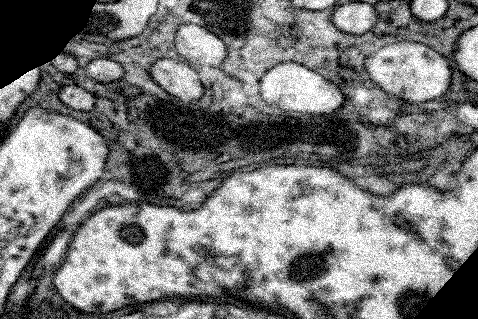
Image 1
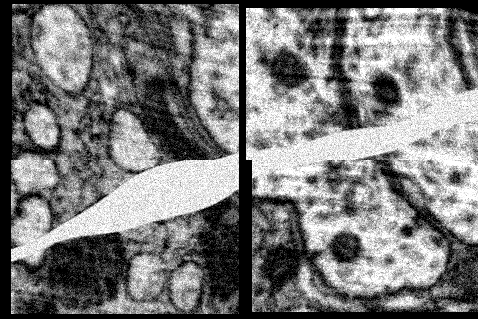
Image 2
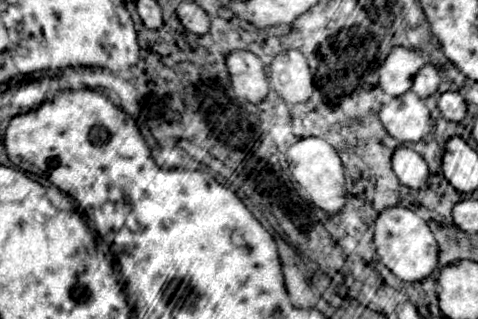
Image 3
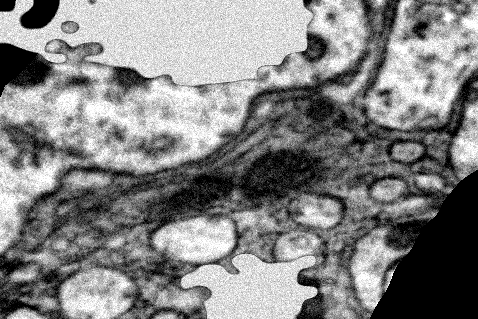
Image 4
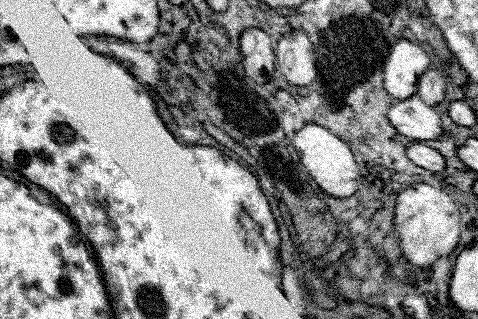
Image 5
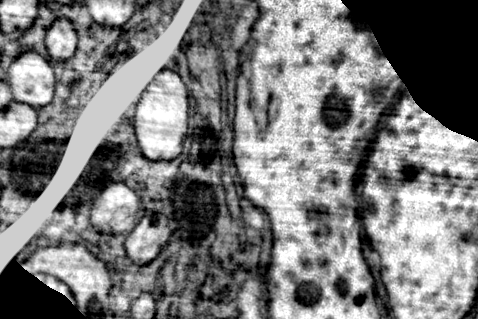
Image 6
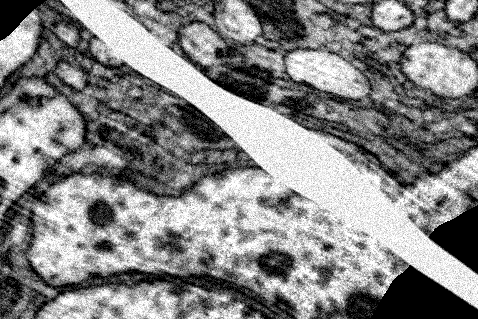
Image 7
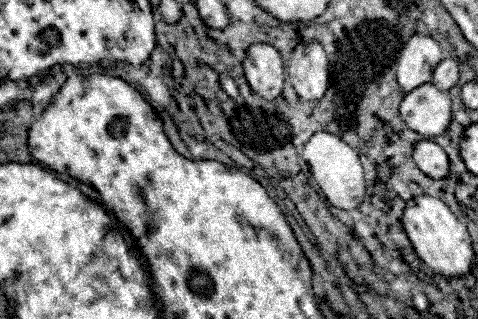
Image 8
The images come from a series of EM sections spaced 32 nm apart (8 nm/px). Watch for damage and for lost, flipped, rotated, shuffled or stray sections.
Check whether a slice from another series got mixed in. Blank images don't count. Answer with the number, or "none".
none

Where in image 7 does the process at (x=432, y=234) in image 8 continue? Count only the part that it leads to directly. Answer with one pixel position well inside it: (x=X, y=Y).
(x=448, y=73)

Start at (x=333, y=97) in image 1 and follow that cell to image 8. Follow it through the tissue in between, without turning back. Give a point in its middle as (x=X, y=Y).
(x=334, y=164)

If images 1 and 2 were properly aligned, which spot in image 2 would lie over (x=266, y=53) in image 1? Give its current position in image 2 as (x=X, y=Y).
(x=115, y=178)

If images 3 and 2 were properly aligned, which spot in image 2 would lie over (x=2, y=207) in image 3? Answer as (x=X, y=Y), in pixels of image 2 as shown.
(x=470, y=198)

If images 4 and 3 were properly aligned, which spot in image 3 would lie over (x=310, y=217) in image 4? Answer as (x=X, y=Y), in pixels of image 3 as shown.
(x=257, y=80)

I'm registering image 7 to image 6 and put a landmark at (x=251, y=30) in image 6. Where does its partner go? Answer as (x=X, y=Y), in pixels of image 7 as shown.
(x=387, y=173)

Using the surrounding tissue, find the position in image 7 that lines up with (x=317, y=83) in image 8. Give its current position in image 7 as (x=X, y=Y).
(x=251, y=24)

